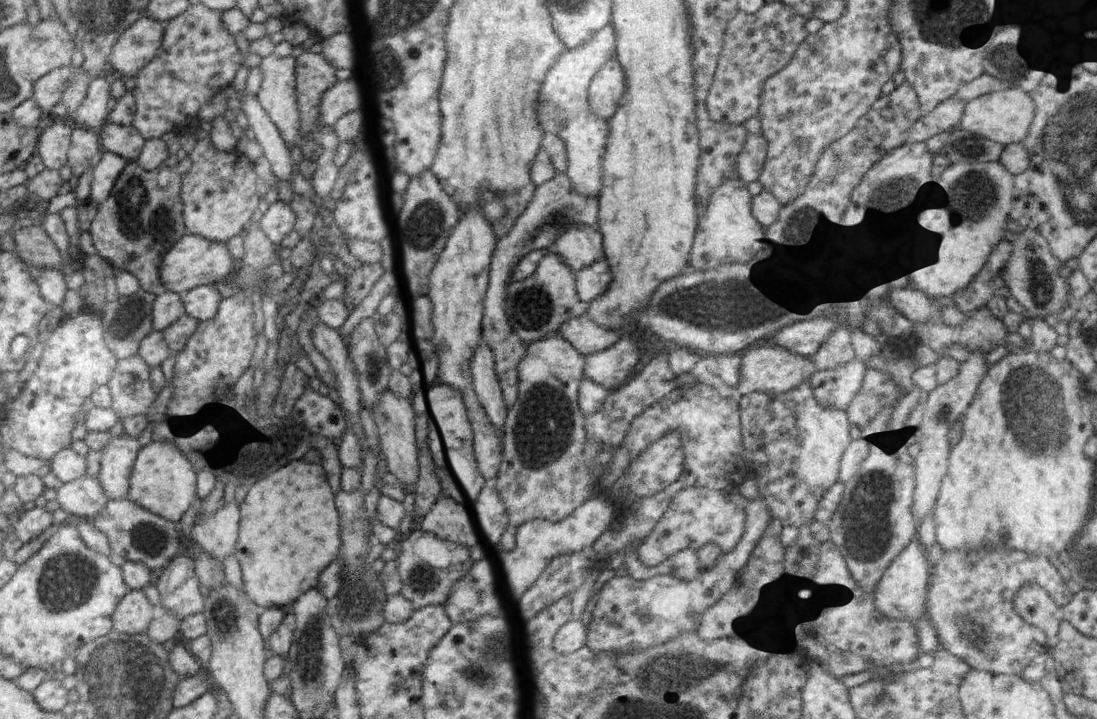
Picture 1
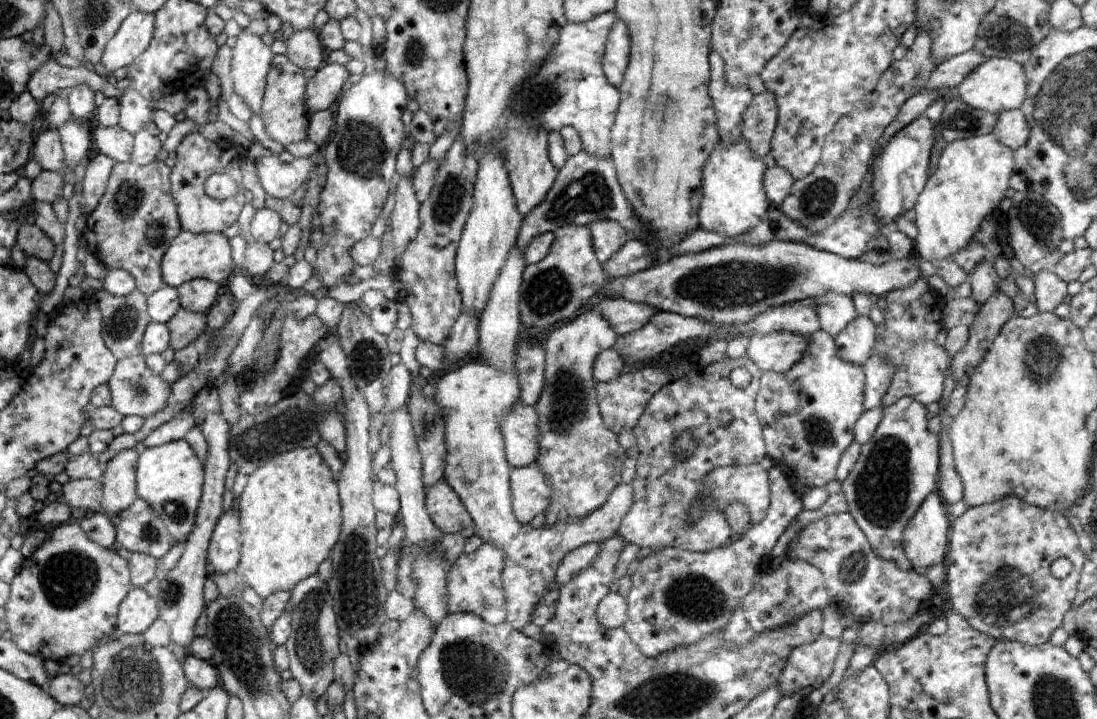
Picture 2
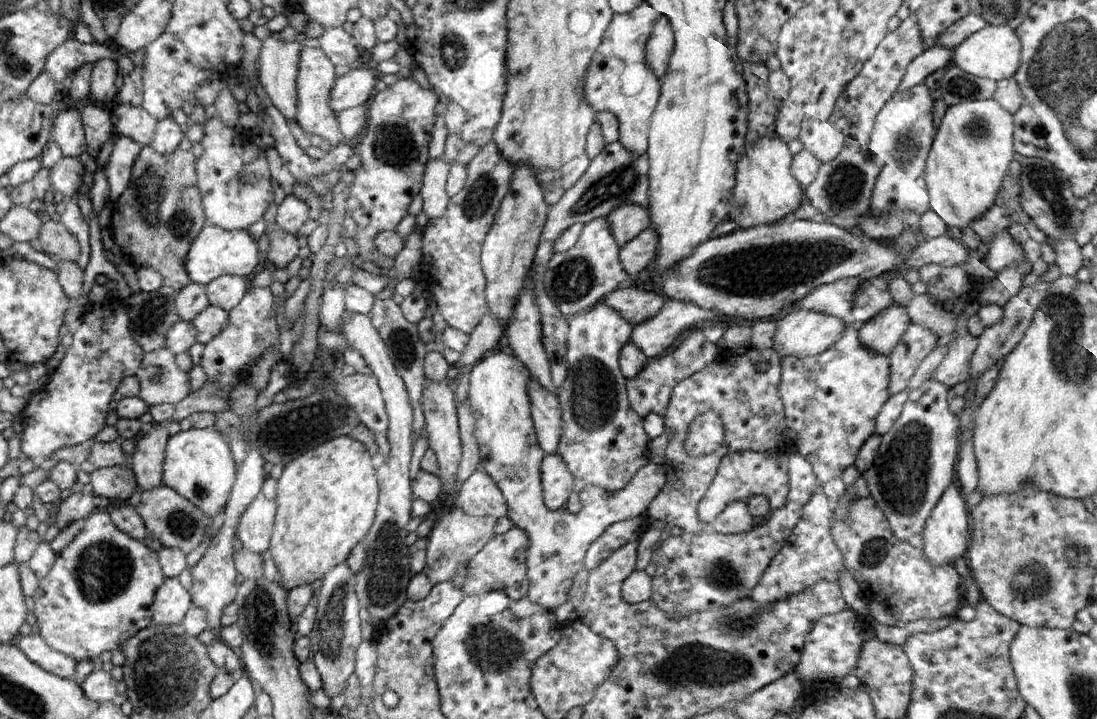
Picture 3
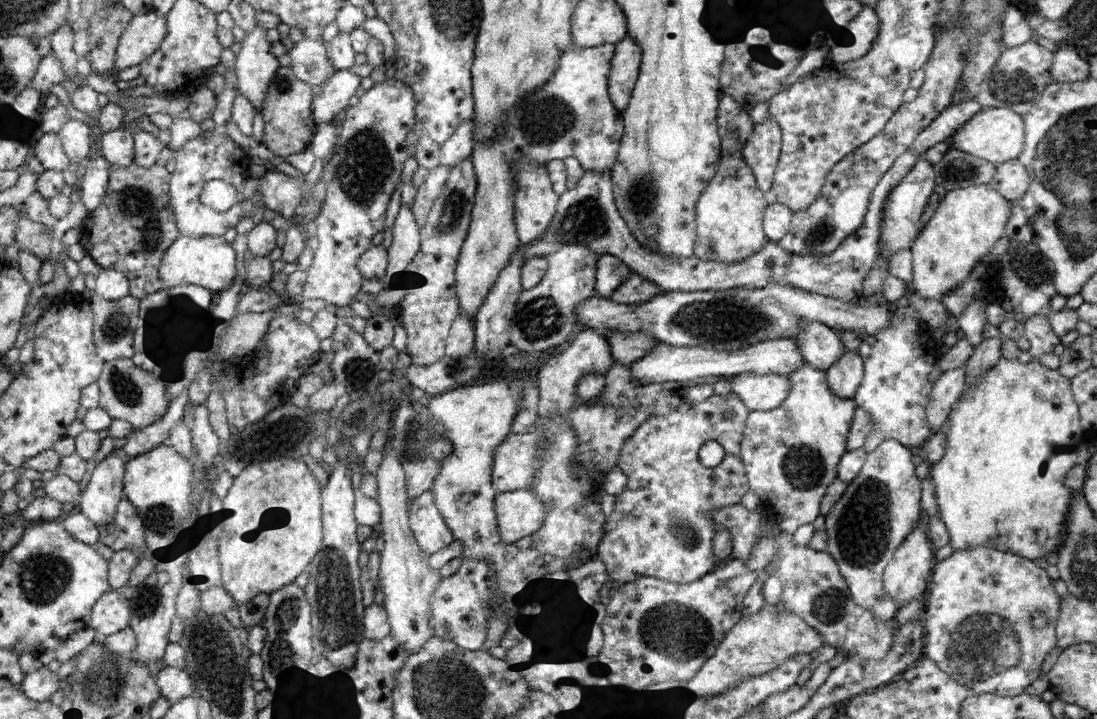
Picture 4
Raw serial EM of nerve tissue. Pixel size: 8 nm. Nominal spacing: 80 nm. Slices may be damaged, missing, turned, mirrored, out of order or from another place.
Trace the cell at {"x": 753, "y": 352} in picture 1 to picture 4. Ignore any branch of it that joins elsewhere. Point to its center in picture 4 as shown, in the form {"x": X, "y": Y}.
{"x": 764, "y": 393}

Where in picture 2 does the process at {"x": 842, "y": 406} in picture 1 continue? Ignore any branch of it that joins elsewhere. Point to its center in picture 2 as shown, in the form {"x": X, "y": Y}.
{"x": 855, "y": 345}

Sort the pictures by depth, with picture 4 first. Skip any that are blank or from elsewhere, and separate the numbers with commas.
4, 2, 3, 1

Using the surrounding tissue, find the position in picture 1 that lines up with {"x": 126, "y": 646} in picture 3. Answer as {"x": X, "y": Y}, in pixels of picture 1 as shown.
{"x": 81, "y": 653}

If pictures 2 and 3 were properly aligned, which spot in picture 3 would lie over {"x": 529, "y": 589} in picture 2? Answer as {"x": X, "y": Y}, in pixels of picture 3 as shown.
{"x": 553, "y": 568}

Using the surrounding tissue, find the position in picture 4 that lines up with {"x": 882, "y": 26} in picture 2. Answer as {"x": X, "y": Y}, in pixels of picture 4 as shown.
{"x": 890, "y": 70}

